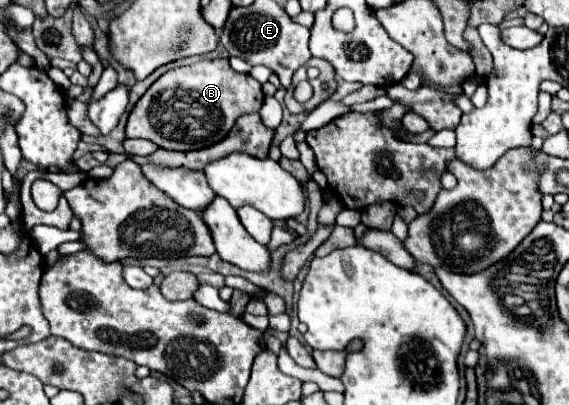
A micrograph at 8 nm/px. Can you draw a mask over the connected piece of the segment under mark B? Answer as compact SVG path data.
M203 59L163 73L133 107L125 135L167 135L167 121L163 119L179 119L179 133L193 137L193 149L209 147L223 139L241 115L257 113L263 99L261 83L251 75L233 71L229 59Z

